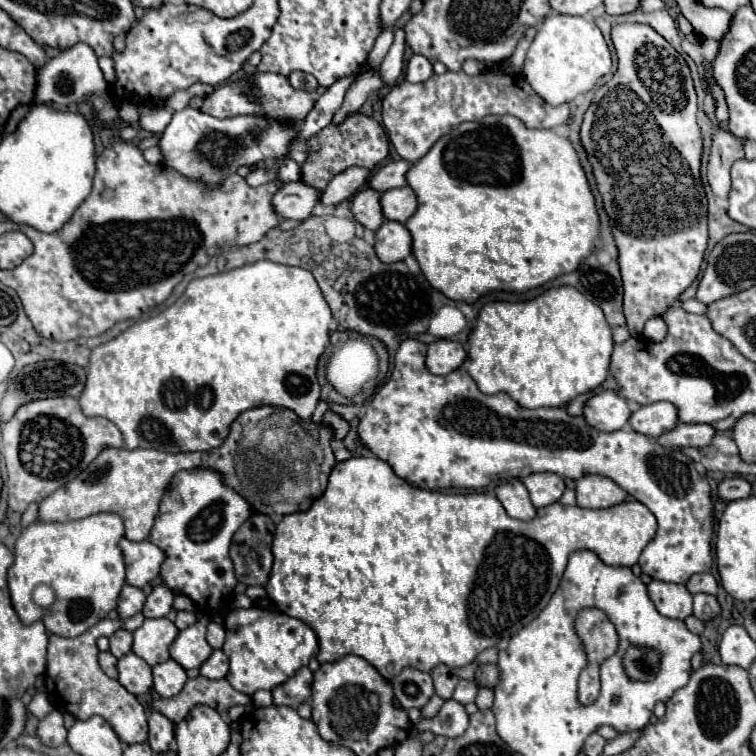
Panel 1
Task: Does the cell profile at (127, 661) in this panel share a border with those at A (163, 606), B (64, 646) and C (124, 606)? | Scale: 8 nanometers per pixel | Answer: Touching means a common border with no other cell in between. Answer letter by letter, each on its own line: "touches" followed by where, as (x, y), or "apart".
A: apart
B: touches (127, 689)
C: apart

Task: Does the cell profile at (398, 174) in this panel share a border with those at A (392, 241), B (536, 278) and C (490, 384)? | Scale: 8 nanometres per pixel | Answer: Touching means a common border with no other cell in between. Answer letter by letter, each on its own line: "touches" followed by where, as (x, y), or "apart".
A: apart
B: touches (407, 172)
C: apart

